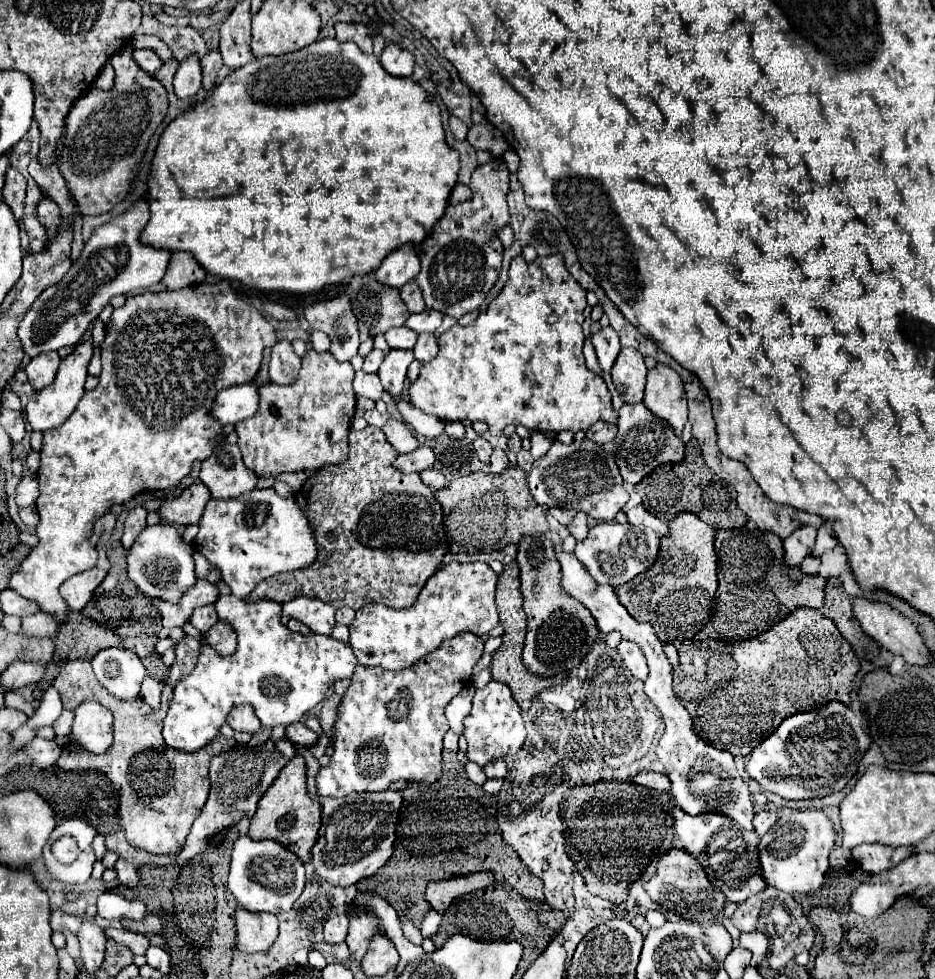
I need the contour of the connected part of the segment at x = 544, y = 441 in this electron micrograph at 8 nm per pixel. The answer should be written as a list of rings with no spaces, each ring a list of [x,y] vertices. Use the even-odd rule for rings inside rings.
[[[532,433],[532,435],[530,435],[530,441],[532,441],[530,453],[532,453],[534,459],[542,457],[542,455],[550,449],[550,439],[548,439],[544,433]]]

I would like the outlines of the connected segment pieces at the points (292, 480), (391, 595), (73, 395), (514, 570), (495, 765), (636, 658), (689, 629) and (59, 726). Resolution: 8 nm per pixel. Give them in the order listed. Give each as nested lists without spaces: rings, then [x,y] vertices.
[[[280,473],[280,475],[276,475],[274,479],[288,483],[288,485],[292,487],[292,491],[296,493],[296,491],[302,487],[302,483],[306,481],[306,473]]]
[[[378,427],[350,431],[350,455],[340,465],[330,465],[314,473],[314,483],[306,483],[296,493],[296,503],[310,519],[318,557],[308,569],[280,573],[262,581],[246,601],[286,603],[296,597],[314,597],[332,607],[352,607],[382,603],[394,609],[410,607],[426,581],[440,567],[448,551],[442,527],[442,507],[434,493],[420,481],[418,473],[392,469],[398,451],[388,443]]]
[[[88,339],[84,343],[78,343],[74,347],[74,351],[66,359],[62,359],[54,383],[32,395],[32,399],[26,405],[26,419],[28,419],[28,423],[34,431],[44,433],[52,427],[62,425],[70,417],[70,413],[76,409],[76,405],[78,405],[78,401],[84,393],[84,381],[86,381],[86,375],[88,375],[90,357],[92,357],[92,341]]]
[[[514,559],[504,561],[504,571],[500,573],[498,579],[498,587],[496,587],[496,605],[498,605],[498,613],[500,613],[500,623],[504,627],[504,635],[502,635],[502,645],[500,649],[492,655],[490,661],[490,671],[492,671],[492,679],[502,681],[510,687],[516,703],[520,705],[522,711],[526,711],[530,707],[530,701],[536,697],[536,693],[544,687],[550,687],[554,683],[560,683],[566,675],[556,675],[552,679],[544,679],[544,677],[536,677],[532,673],[528,673],[528,669],[524,667],[520,655],[522,655],[522,645],[524,645],[524,635],[526,635],[526,613],[522,609],[522,593],[520,593],[520,575],[518,575],[518,565]]]
[[[492,761],[492,763],[484,765],[484,773],[486,773],[488,777],[504,777],[504,775],[506,775],[504,761]]]
[[[622,639],[616,649],[618,649],[618,653],[622,655],[624,665],[630,669],[630,673],[632,673],[636,679],[646,681],[646,677],[648,677],[648,665],[646,665],[646,661],[644,661],[644,653],[640,653],[640,647],[638,647],[638,645],[632,645],[632,641]]]
[[[680,513],[670,523],[670,533],[660,539],[660,557],[640,577],[616,587],[620,603],[628,613],[654,627],[662,643],[682,639],[704,639],[704,621],[712,613],[712,597],[718,587],[714,527],[698,519],[694,513]]]
[[[62,709],[60,717],[56,719],[56,723],[52,725],[54,727],[54,733],[60,735],[60,737],[66,737],[70,733],[70,727],[72,727],[72,721],[74,721],[74,713],[68,711],[68,709]]]

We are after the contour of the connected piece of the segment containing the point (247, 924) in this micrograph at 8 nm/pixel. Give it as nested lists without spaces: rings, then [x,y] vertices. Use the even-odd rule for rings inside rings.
[[[238,907],[236,911],[238,943],[236,947],[246,953],[266,951],[278,937],[278,919],[270,913],[252,913]]]

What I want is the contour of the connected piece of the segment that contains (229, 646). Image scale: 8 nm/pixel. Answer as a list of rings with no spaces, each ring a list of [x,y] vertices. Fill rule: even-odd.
[[[218,621],[208,633],[206,633],[206,643],[212,645],[218,653],[222,655],[230,655],[236,651],[236,631],[232,629],[232,625],[224,623],[224,621]]]

